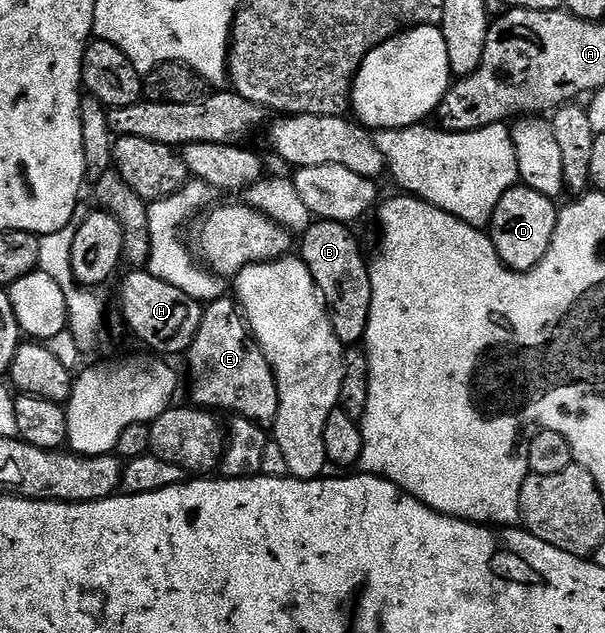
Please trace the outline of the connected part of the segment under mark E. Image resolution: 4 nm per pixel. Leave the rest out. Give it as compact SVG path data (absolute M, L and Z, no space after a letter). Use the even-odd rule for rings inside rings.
M222 297L213 300L205 307L203 321L199 325L199 333L195 333L195 341L189 347L189 375L193 378L192 402L202 409L218 409L237 411L242 419L252 419L254 423L272 425L279 413L279 389L277 378L273 376L273 367L267 361L261 347L253 338L248 322L232 298Z

